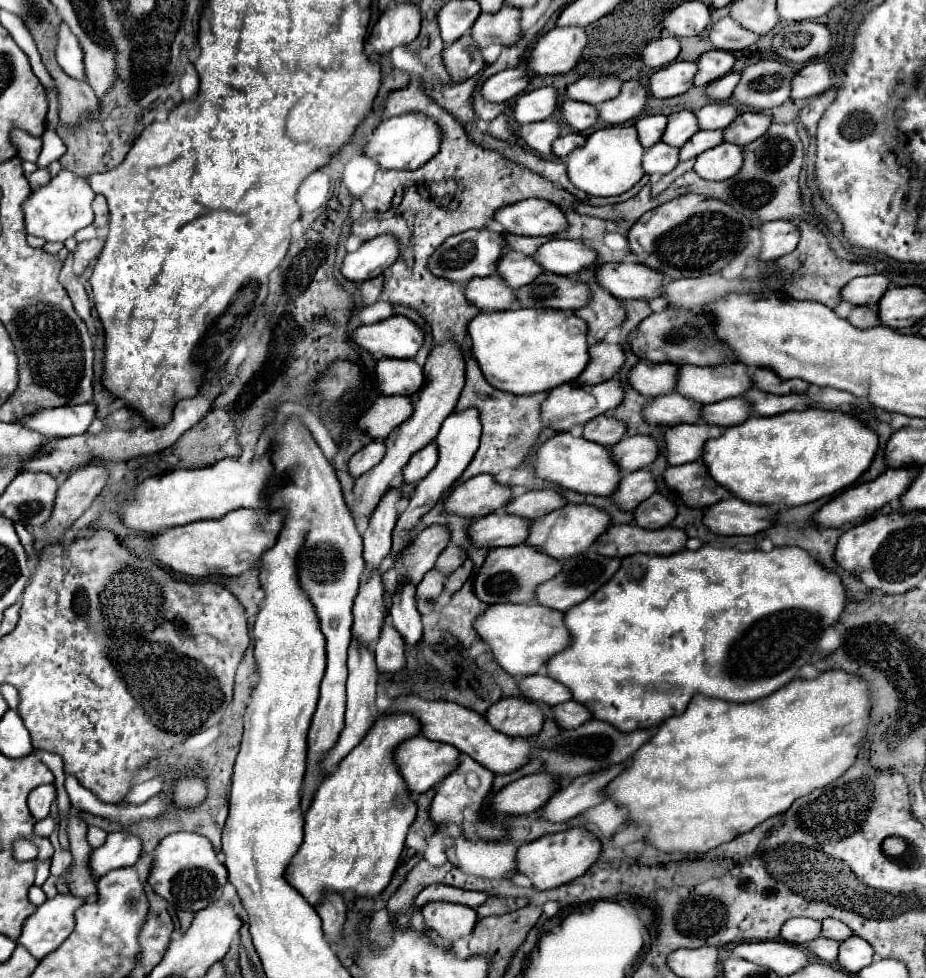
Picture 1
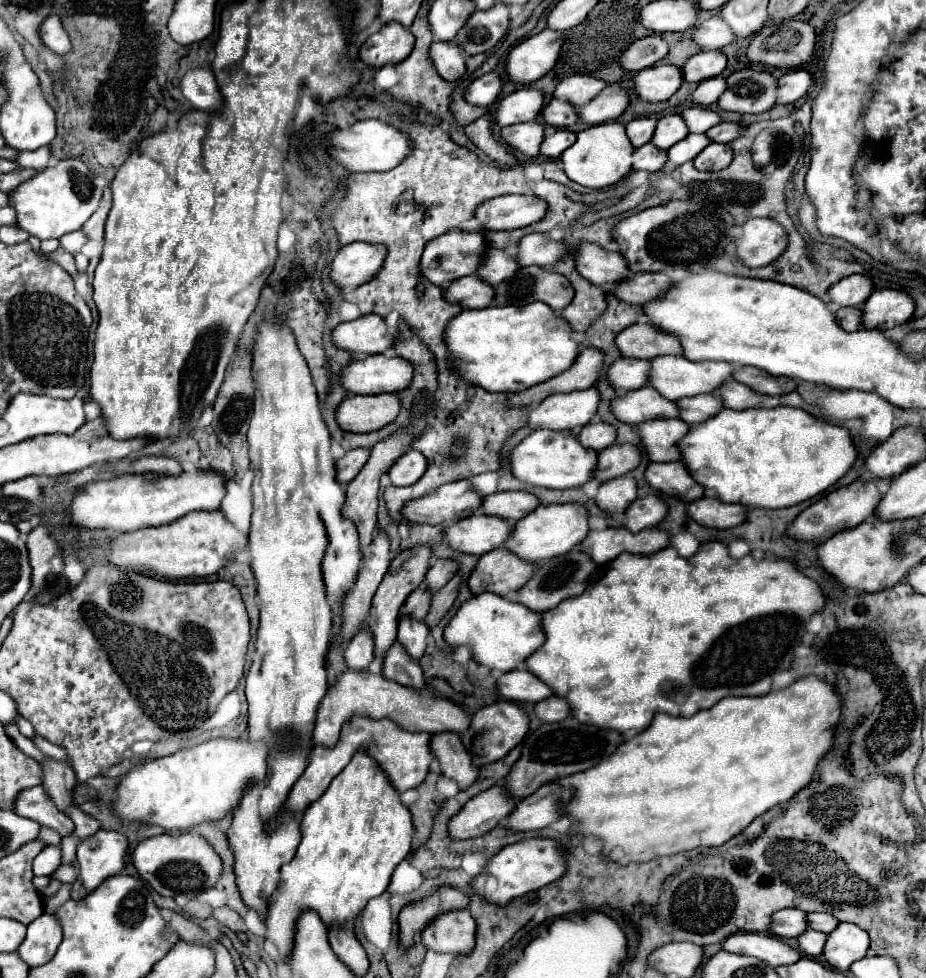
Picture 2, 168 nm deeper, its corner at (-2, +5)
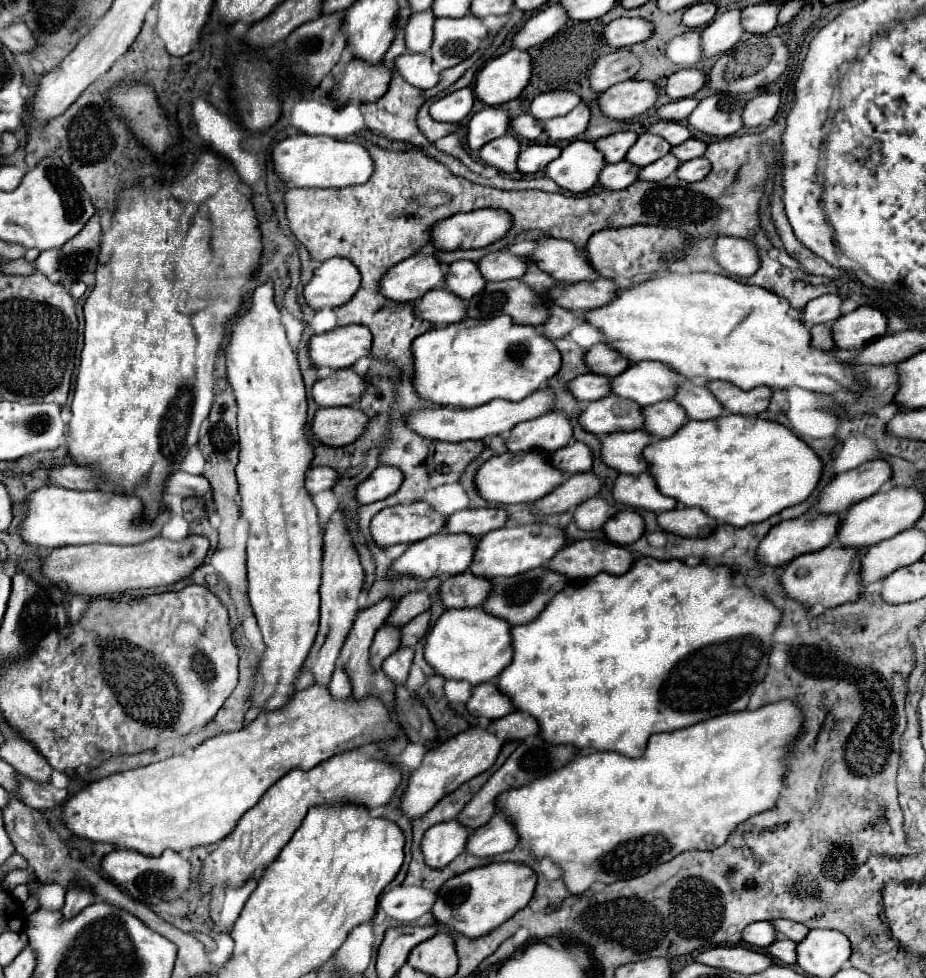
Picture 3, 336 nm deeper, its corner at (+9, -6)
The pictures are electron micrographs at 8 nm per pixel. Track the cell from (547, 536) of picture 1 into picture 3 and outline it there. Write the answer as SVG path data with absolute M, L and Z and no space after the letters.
M531 523L519 527L501 527L483 535L477 543L477 551L471 563L471 573L479 577L511 577L523 571L531 571L541 563L549 561L559 549L565 547L565 531L547 523Z

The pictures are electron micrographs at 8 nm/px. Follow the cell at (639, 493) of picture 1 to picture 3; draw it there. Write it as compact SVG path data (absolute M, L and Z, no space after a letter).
M591 497L575 509L573 517L575 517L575 525L579 529L589 531L589 529L601 529L603 523L607 519L611 519L611 515L615 515L615 513L617 513L615 505L607 503L603 497Z

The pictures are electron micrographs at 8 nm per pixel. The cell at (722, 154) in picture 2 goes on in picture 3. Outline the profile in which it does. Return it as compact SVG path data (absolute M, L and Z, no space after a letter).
M699 157L699 159L691 159L691 161L681 163L675 173L683 181L701 181L709 175L709 171L711 171L711 163L705 157Z

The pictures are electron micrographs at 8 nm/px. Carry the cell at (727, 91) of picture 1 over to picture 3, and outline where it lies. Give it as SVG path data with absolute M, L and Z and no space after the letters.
M687 97L687 99L679 99L679 101L671 101L667 105L663 105L657 111L657 117L665 119L665 121L683 121L691 115L691 111L699 105L699 101L695 97Z

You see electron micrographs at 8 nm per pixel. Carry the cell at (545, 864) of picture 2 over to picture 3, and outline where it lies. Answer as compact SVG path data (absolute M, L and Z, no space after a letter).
M489 863L483 867L475 867L461 875L449 879L441 889L439 897L431 909L439 923L451 925L467 937L481 937L487 931L499 927L509 917L513 917L519 909L523 909L535 891L537 875L525 863Z

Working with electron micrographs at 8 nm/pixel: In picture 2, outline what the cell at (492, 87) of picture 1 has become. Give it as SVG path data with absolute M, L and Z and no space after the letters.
M488 72L476 78L464 92L464 100L474 106L490 106L500 94L500 76L496 72Z

